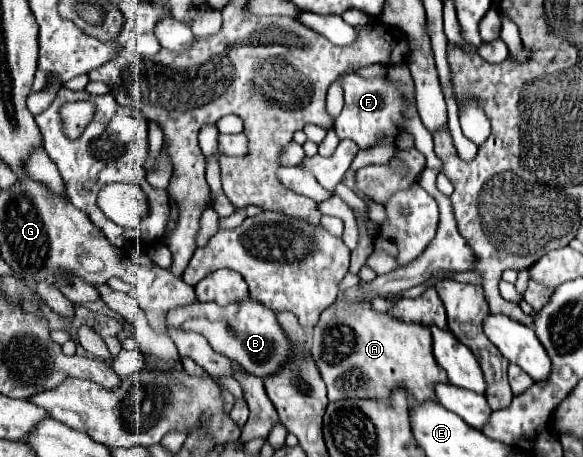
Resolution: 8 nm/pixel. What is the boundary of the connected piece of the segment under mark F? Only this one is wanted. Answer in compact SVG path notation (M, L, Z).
M349 73L341 79L341 87L343 87L343 97L345 97L345 105L341 115L335 121L335 133L339 139L351 139L355 141L361 149L373 147L381 137L387 135L399 135L403 131L403 117L401 117L401 109L403 109L403 97L399 95L399 91L391 85L389 79L363 79L355 73Z

